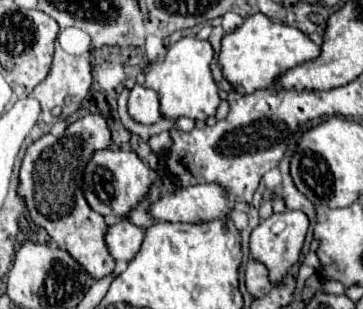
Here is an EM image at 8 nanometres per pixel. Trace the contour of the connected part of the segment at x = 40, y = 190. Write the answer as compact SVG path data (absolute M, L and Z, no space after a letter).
M89 114L69 124L61 136L45 134L33 142L25 152L19 174L19 196L25 200L33 222L45 228L57 246L65 248L93 280L109 276L115 268L115 260L103 242L107 224L101 214L95 214L87 206L83 192L77 186L77 172L83 172L87 158L91 158L95 150L109 148L109 144L111 132L105 118L99 114Z

